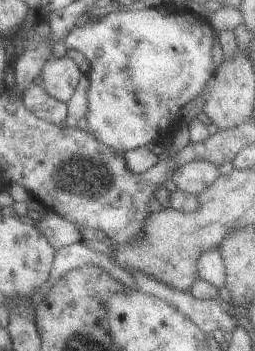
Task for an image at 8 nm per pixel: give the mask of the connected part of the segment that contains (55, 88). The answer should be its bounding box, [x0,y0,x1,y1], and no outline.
[38,55,81,102]

